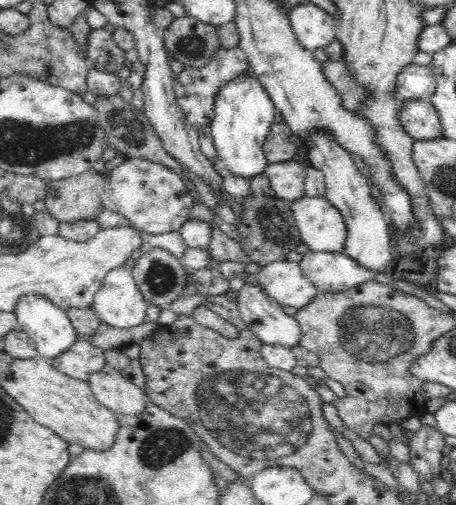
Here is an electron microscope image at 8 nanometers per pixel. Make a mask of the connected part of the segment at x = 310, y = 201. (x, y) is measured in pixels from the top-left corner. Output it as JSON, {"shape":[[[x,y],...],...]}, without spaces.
{"shape":[[[301,197],[293,207],[293,217],[301,231],[301,241],[315,253],[343,253],[347,225],[339,209],[327,197]]]}

